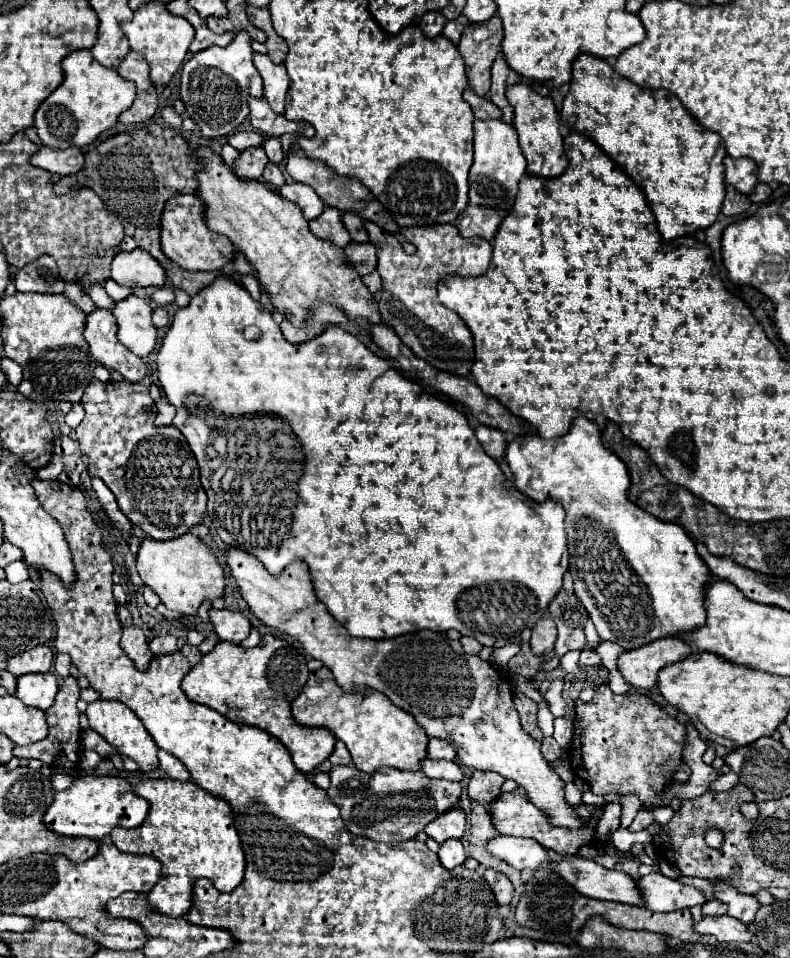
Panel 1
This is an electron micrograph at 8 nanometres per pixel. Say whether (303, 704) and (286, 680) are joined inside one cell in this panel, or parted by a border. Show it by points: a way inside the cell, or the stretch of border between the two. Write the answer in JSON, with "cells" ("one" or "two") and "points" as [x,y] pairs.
{"cells":"two","points":[[310,672],[305,688],[303,688],[303,691],[291,704],[293,718],[301,726],[306,727],[306,729],[325,729],[331,733]]}

